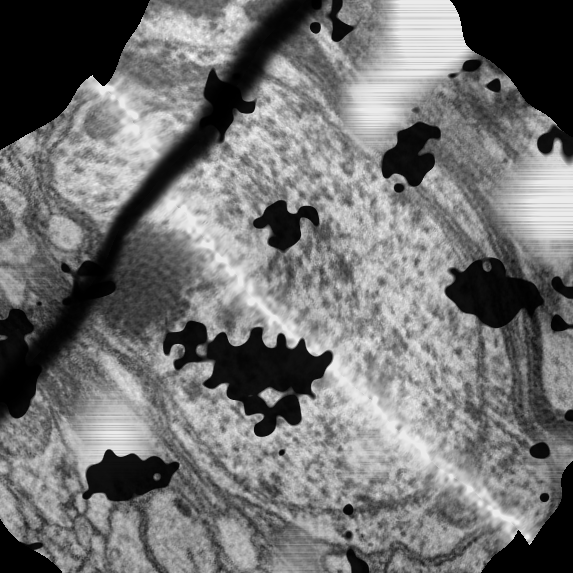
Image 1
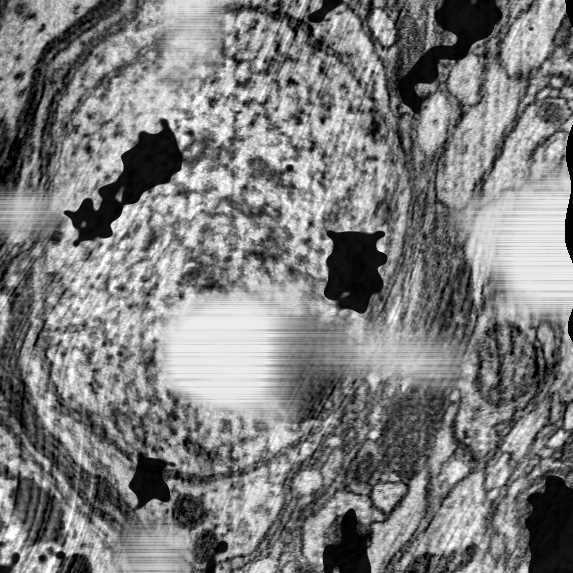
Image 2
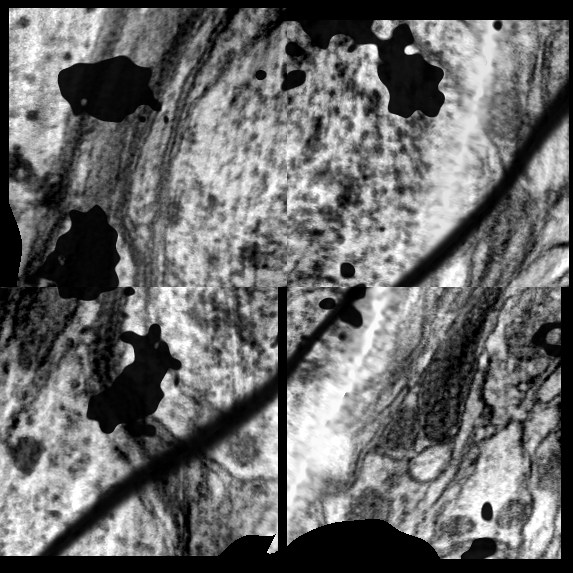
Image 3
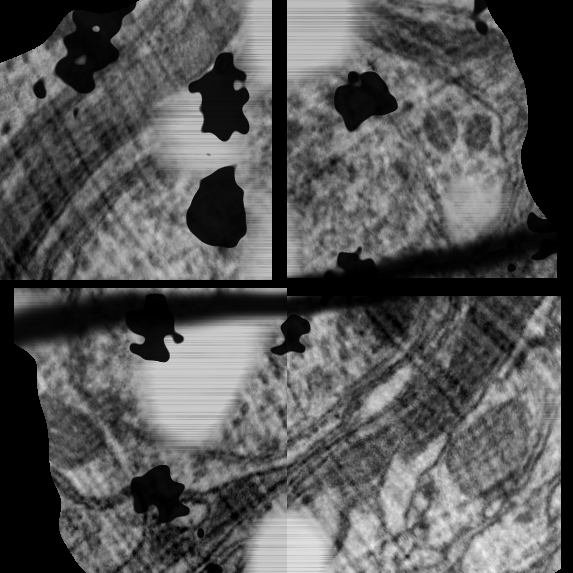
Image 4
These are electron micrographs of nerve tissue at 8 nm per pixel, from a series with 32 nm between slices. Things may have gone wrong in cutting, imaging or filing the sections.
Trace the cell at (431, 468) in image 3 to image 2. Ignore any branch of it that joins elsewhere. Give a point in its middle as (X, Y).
(386, 495)

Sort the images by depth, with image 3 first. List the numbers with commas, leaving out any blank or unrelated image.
3, 4, 1, 2

